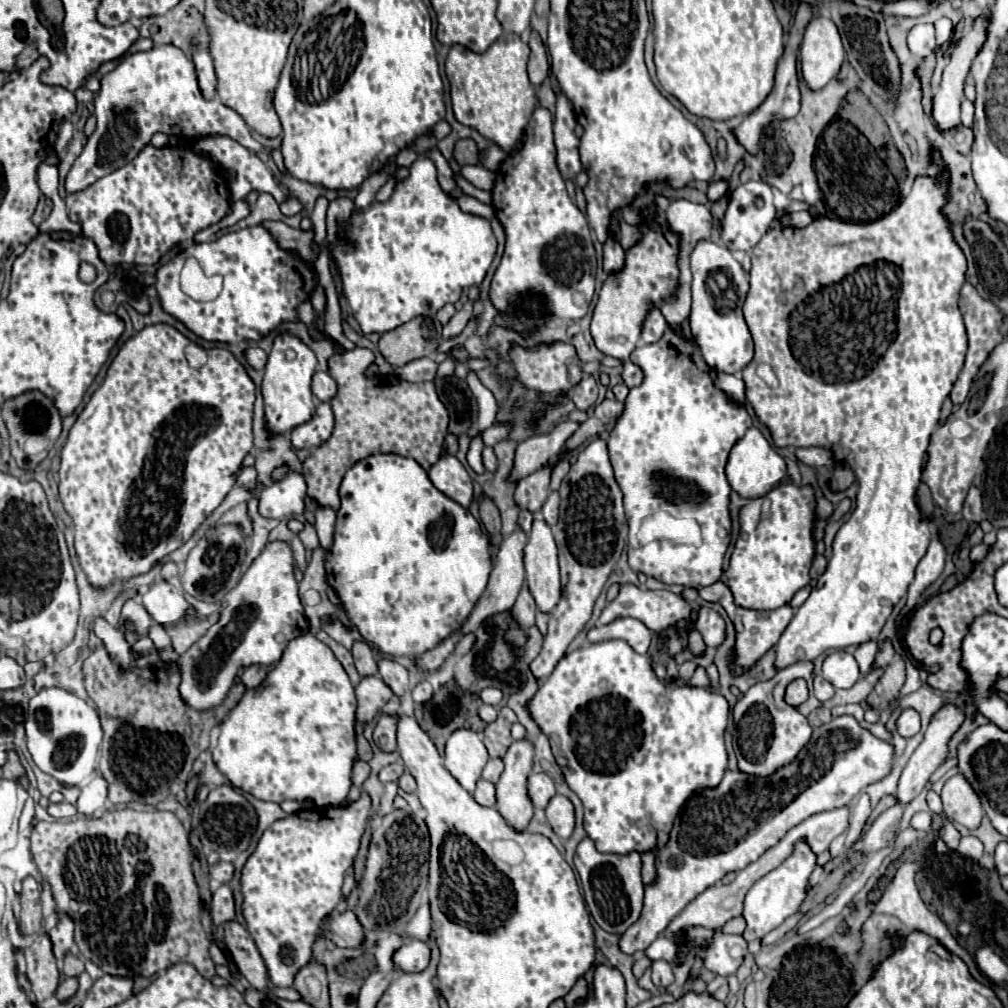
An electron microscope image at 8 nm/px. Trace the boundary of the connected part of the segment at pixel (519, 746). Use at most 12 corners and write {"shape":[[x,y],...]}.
{"shape":[[529,739],[507,749],[495,809],[515,831],[525,831],[533,805],[527,777]]}

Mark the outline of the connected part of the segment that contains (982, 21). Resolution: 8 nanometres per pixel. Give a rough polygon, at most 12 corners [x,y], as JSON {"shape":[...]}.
{"shape":[[979,15],[957,43],[933,95],[937,131],[961,125],[959,107],[971,61],[987,39]]}

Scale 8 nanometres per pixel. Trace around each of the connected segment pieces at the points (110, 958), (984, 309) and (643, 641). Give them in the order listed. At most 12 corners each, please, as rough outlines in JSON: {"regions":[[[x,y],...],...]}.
{"regions":[[[169,811],[39,821],[31,853],[103,973],[215,975]],[[971,283],[959,309],[969,349],[951,399],[961,405],[987,353],[1003,341],[999,309]],[[615,619],[593,627],[589,643],[623,639],[647,653],[653,633],[639,619]]]}

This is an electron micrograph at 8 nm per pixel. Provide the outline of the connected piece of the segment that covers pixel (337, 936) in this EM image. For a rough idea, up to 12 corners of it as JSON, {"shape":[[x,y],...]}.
{"shape":[[353,911],[327,917],[321,937],[361,947],[365,931]]}

